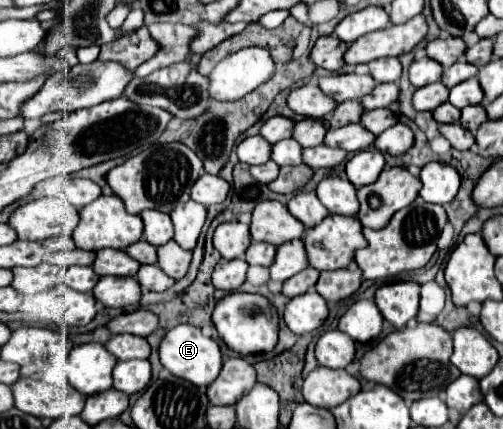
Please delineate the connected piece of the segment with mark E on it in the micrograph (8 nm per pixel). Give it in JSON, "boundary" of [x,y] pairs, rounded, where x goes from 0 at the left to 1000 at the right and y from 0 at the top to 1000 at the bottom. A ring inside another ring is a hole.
{"boundary":[[[358,755],[342,769],[330,774],[330,783],[318,797],[318,844],[330,862],[338,862],[342,872],[350,872],[354,881],[366,881],[374,890],[382,890],[386,900],[414,900],[433,881],[433,867],[441,858],[441,825],[437,825],[437,807],[421,793],[410,788],[398,765],[382,760],[382,755]]]}

